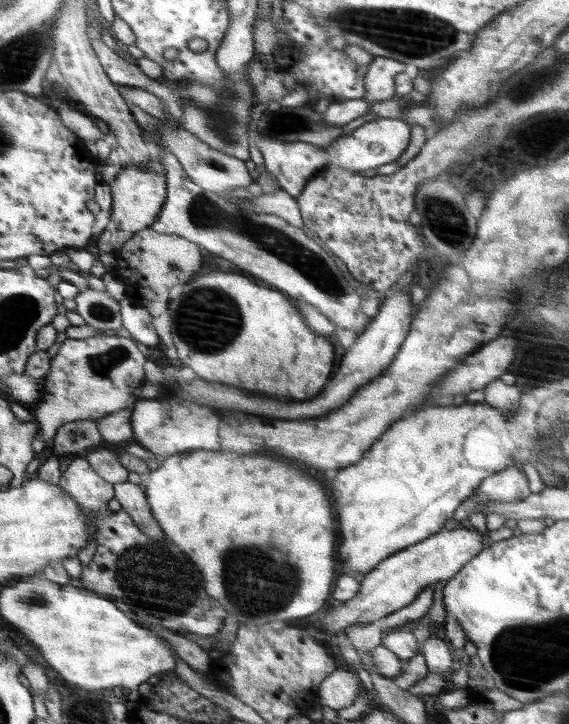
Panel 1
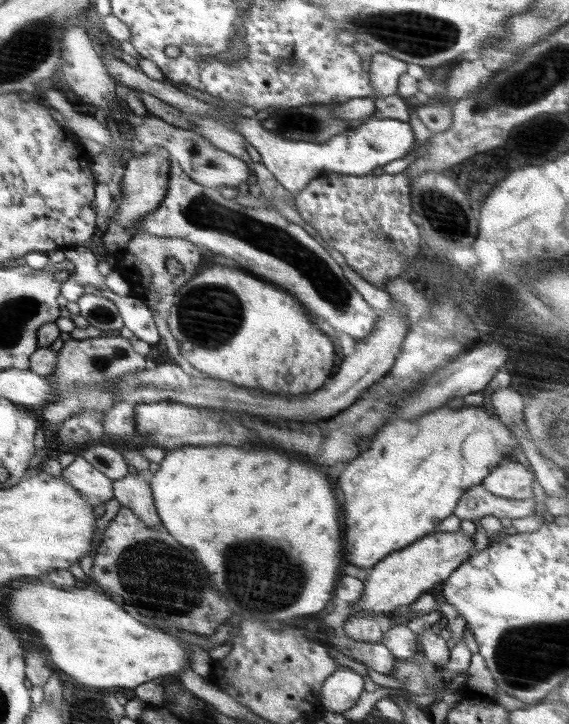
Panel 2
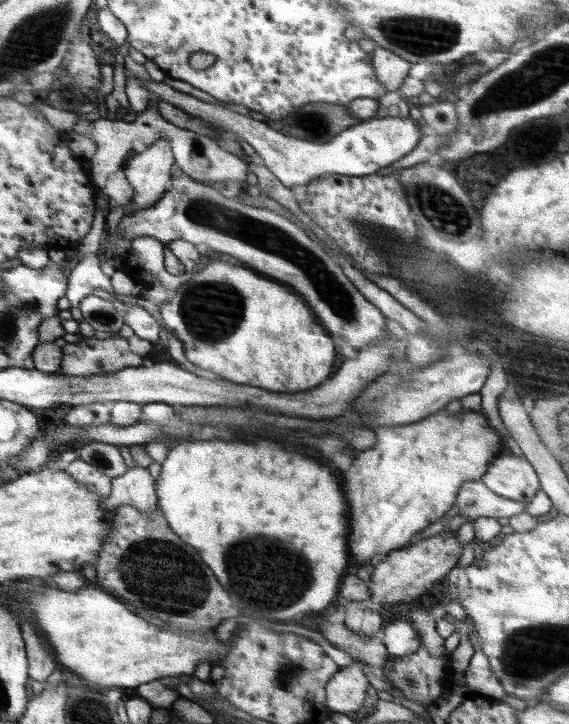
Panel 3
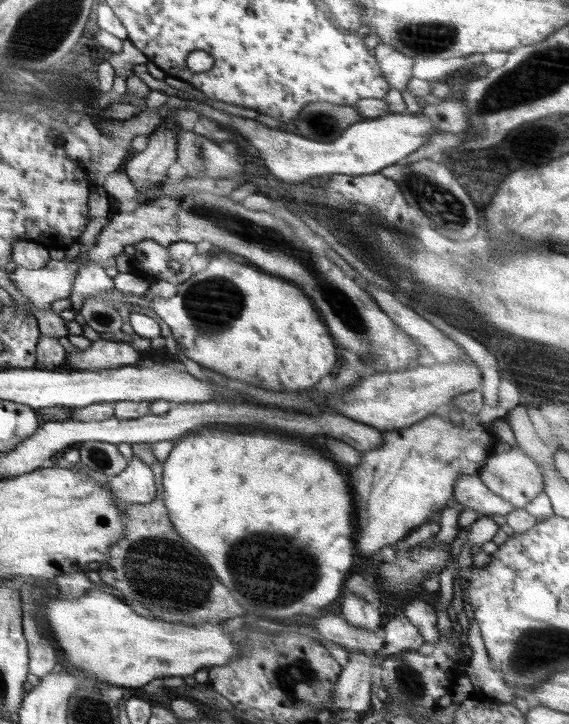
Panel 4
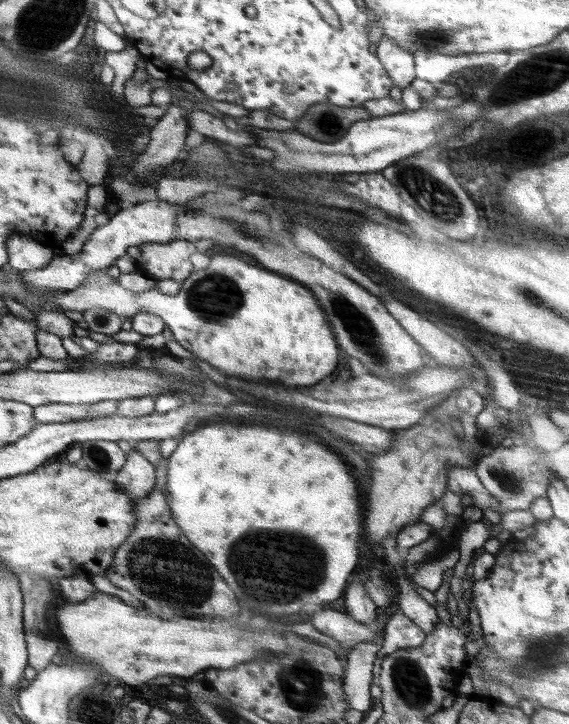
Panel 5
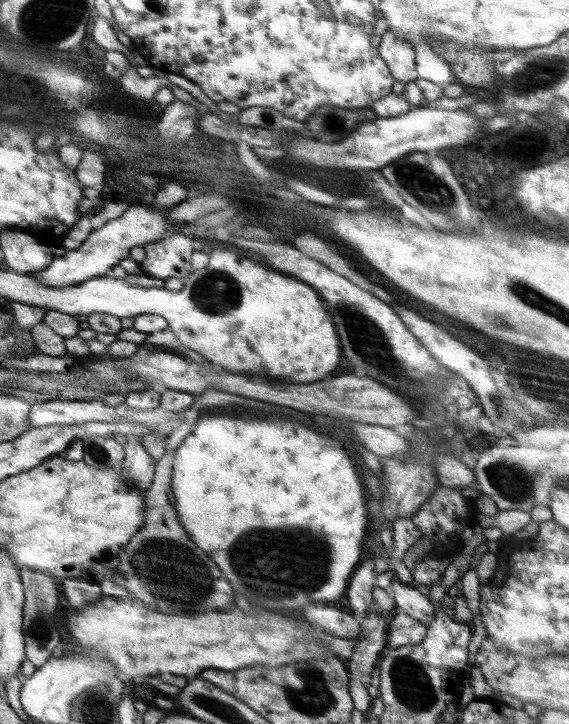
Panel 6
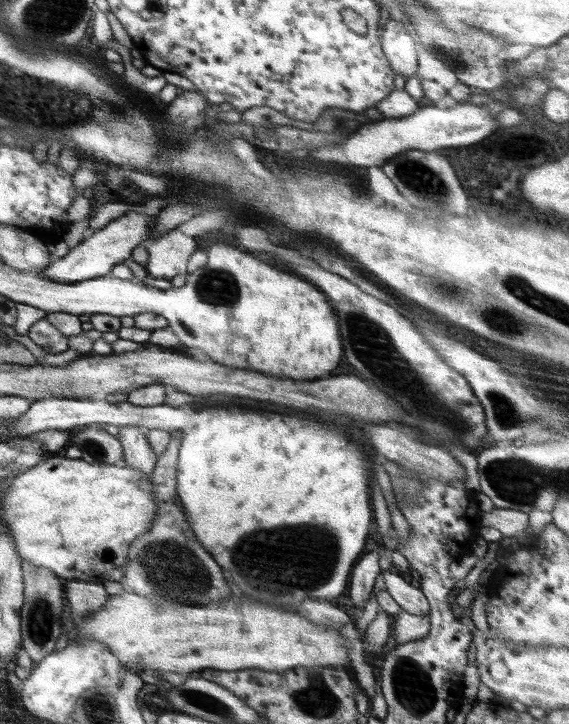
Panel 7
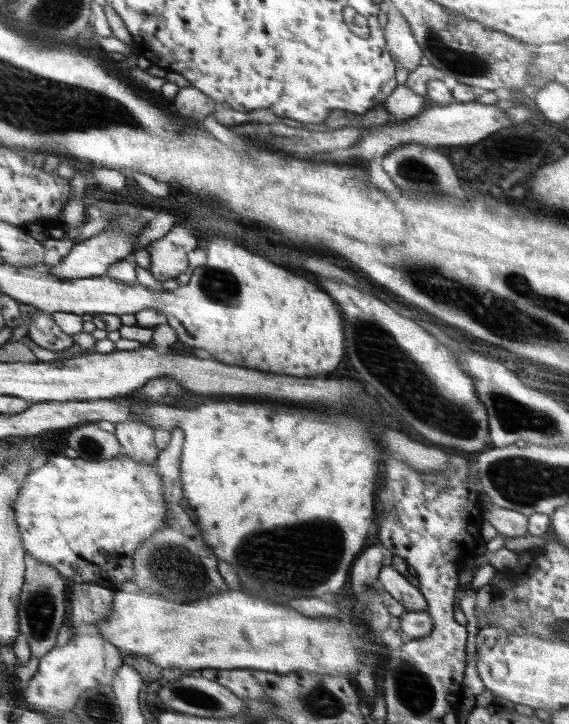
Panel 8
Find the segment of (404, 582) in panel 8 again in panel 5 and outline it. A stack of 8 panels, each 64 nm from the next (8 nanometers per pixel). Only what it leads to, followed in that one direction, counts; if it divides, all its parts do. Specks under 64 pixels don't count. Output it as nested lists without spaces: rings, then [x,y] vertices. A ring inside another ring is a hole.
[[[396,589],[399,596],[399,605],[404,614],[412,620],[414,625],[424,630],[424,635],[432,633],[434,627],[440,620],[436,614],[436,609],[421,597],[415,589],[409,592],[401,592]]]

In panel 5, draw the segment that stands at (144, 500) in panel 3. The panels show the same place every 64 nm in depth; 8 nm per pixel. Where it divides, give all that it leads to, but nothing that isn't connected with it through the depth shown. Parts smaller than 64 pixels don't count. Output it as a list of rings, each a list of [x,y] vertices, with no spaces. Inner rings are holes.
[[[130,441],[132,451],[126,454],[127,461],[116,473],[116,485],[130,498],[146,498],[155,487],[155,466],[135,449],[136,441]]]

